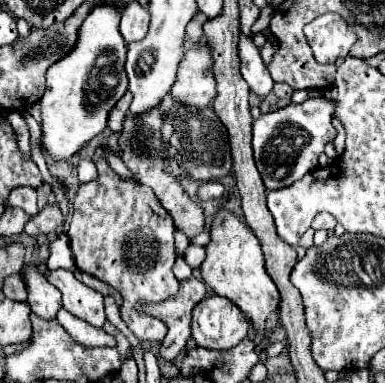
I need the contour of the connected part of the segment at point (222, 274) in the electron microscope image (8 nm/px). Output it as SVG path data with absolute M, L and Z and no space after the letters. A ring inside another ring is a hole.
M218 210L210 226L210 242L206 244L206 260L200 266L202 280L220 296L232 300L246 316L250 316L258 332L266 332L266 314L278 312L278 290L264 268L260 240L250 232L250 226L234 212Z

